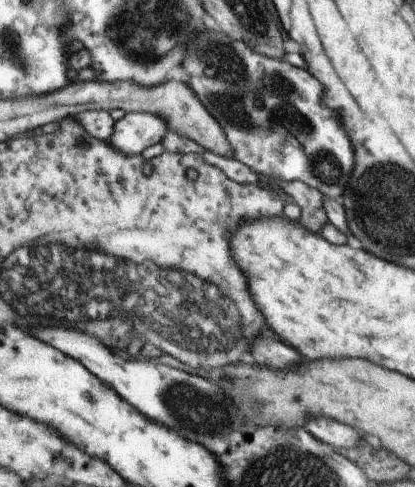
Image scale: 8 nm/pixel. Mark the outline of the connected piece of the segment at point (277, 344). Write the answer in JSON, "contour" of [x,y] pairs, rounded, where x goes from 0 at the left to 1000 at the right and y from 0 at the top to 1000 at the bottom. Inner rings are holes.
{"contour":[[[624,688],[602,719],[614,743],[648,747],[653,756],[696,756],[725,743],[725,727],[663,690]]]}

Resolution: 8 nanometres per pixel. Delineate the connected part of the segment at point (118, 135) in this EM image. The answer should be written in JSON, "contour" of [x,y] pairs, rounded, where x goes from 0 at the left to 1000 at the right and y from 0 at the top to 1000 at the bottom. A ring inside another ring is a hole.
{"contour":[[[306,232],[280,248],[280,267],[258,292],[267,294],[292,314],[337,318],[359,304],[383,296],[407,271],[405,251],[376,232]]]}

